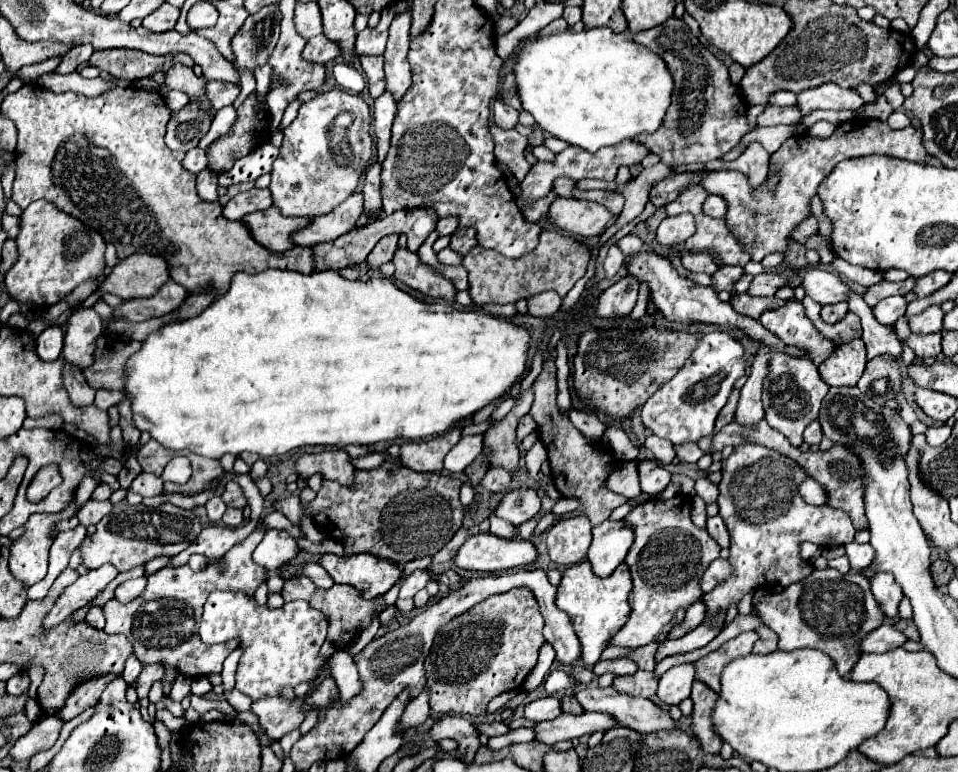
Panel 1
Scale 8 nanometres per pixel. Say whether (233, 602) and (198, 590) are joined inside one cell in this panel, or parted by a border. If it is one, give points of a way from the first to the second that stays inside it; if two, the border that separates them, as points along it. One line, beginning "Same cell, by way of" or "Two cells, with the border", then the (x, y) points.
Two cells, with the border (198, 632), (197, 626), (199, 620), (201, 620), (204, 603), (207, 601), (208, 595), (212, 591), (241, 591), (247, 594), (254, 594)

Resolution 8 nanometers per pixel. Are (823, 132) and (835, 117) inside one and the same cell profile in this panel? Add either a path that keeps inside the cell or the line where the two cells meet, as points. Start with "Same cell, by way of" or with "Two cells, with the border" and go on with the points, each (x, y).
Two cells, with the border (806, 131), (813, 124), (820, 120), (826, 120), (837, 126)

